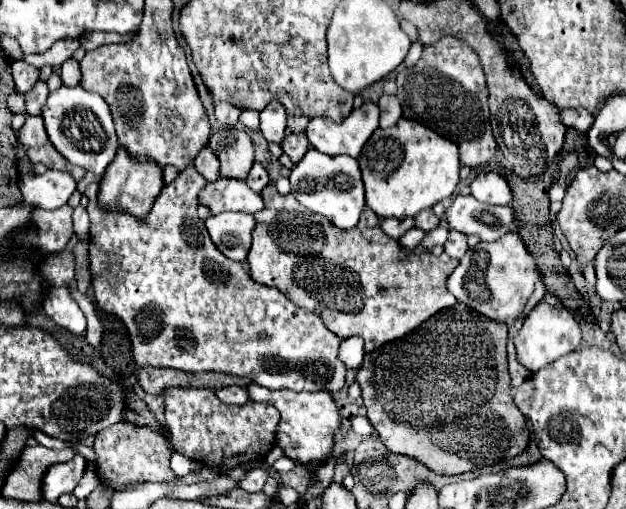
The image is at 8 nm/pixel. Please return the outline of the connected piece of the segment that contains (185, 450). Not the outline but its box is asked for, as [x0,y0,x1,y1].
[163,387,279,475]

